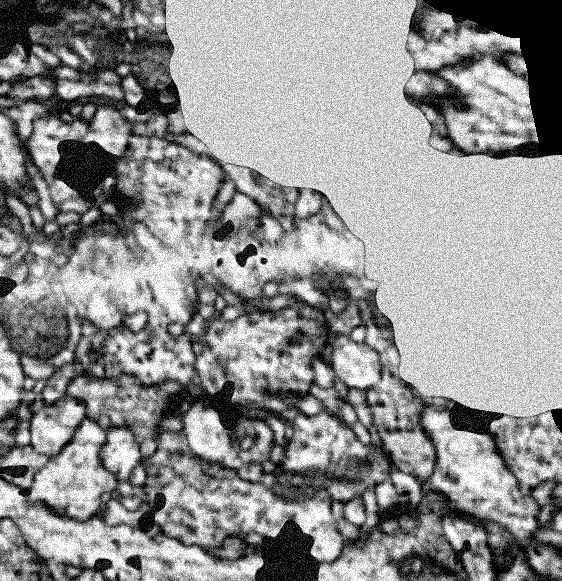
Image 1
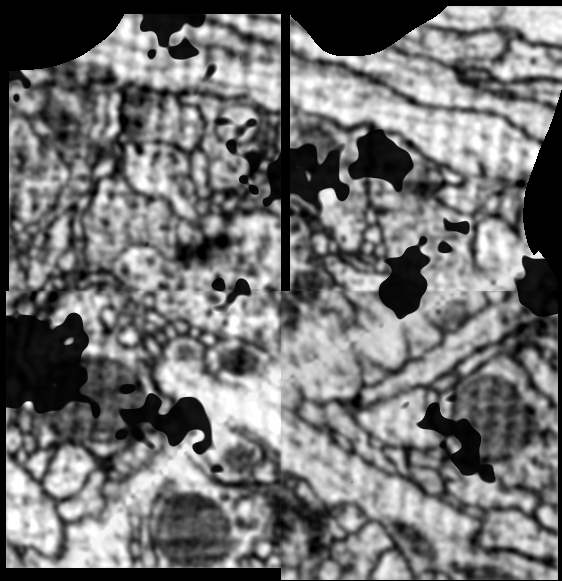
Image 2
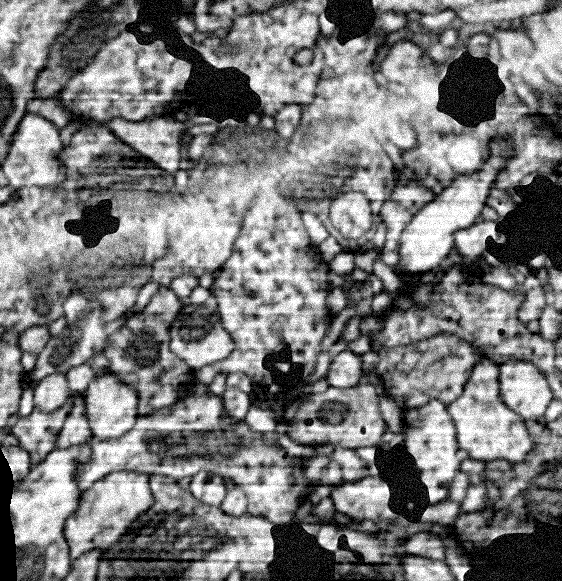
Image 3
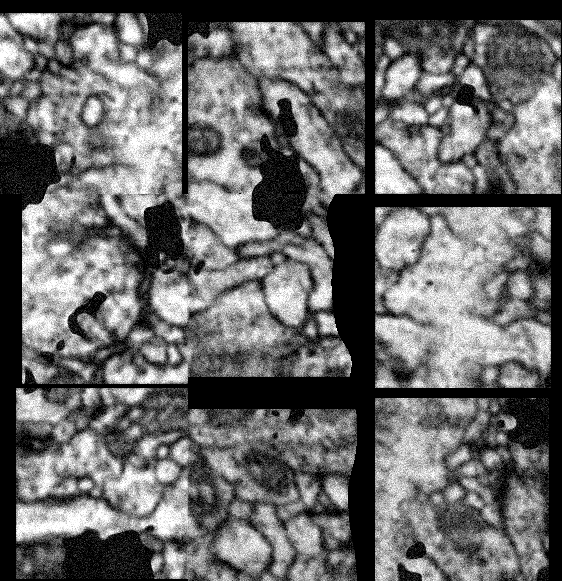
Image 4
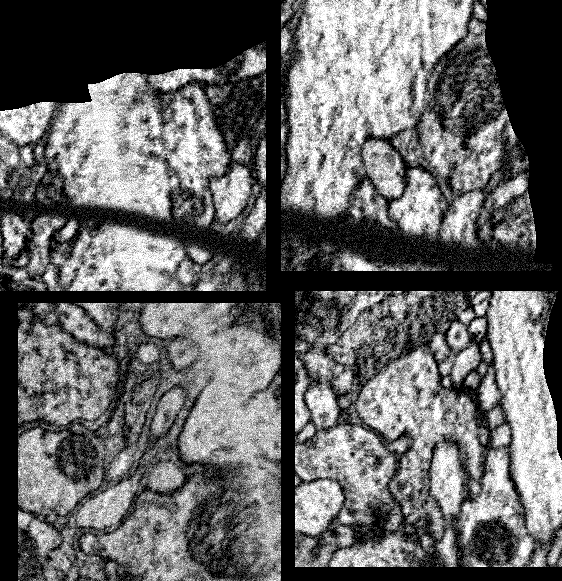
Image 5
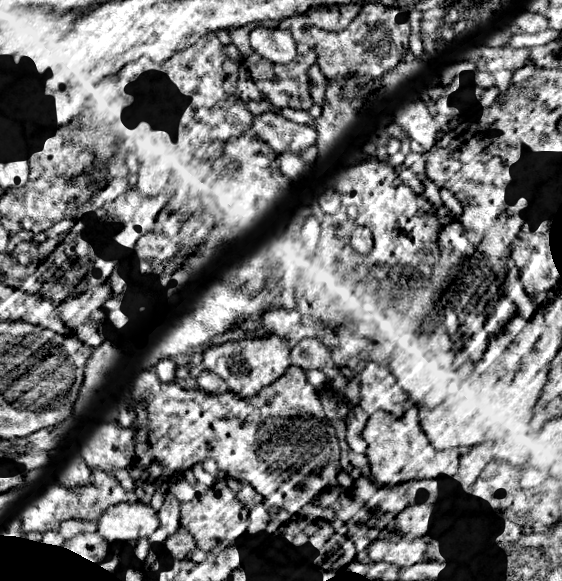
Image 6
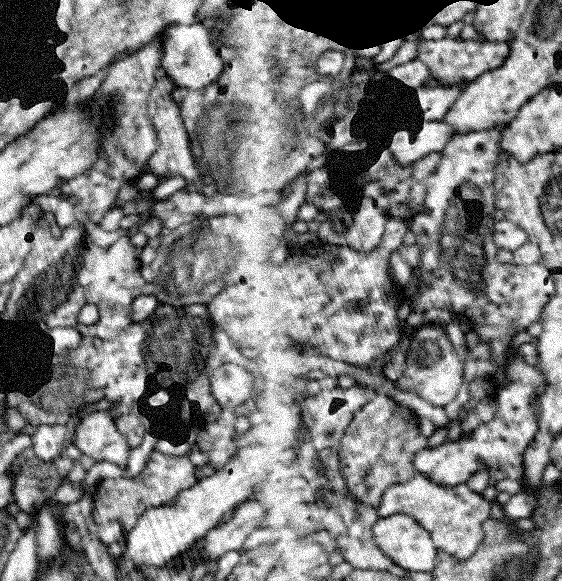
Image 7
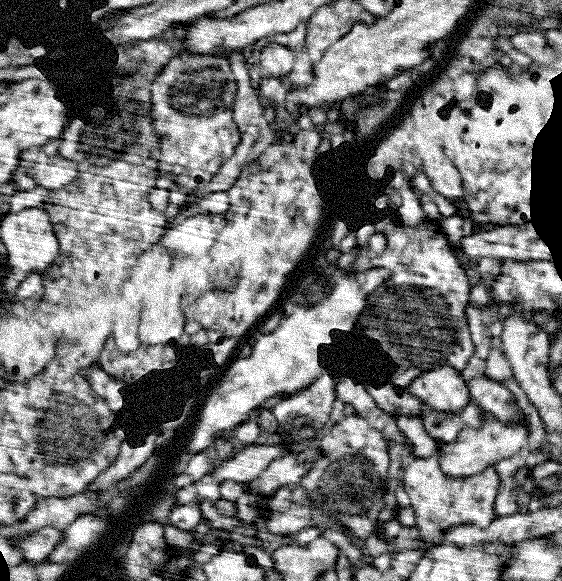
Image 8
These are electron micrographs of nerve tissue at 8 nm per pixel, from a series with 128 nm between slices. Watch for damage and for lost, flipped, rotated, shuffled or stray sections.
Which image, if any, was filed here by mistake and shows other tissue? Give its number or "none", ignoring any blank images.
5

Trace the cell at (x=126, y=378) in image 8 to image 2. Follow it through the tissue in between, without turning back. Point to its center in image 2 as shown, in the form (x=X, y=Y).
(x=371, y=375)

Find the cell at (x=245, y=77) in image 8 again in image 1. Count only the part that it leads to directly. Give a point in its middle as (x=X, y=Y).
(x=170, y=188)

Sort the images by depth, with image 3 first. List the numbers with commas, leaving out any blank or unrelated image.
3, 7, 4, 1, 6, 2, 8

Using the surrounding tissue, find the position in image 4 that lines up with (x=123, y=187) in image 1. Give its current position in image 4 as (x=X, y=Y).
(x=480, y=187)

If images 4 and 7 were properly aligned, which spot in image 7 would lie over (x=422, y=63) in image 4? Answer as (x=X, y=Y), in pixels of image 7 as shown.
(x=36, y=484)

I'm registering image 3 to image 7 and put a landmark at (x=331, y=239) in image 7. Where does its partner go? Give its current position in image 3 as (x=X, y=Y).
(x=222, y=312)

